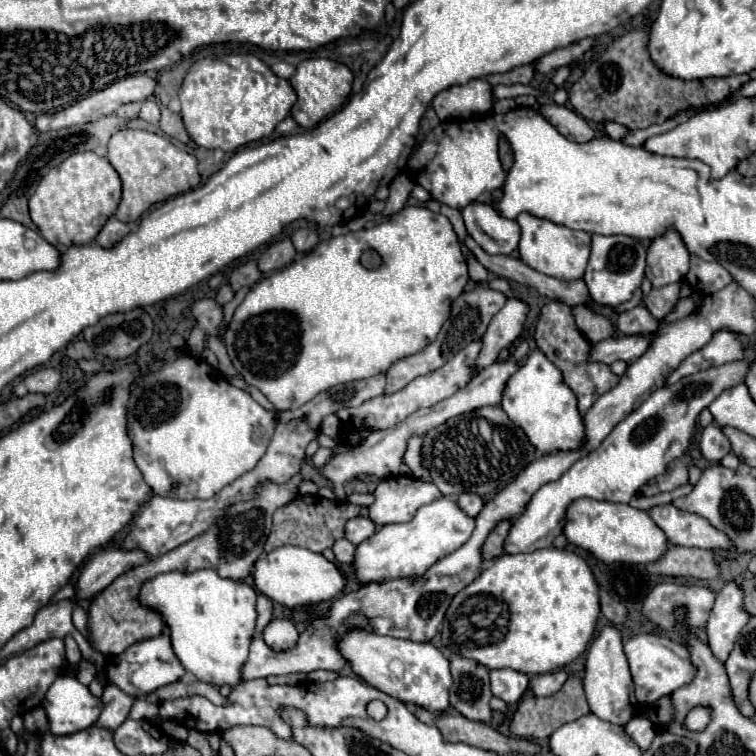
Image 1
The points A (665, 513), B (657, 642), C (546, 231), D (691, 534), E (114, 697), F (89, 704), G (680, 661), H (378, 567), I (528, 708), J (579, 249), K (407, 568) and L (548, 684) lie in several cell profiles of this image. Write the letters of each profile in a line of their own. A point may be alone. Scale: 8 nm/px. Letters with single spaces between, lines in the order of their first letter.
A D
B G
C J
E
F
H K
I
L

